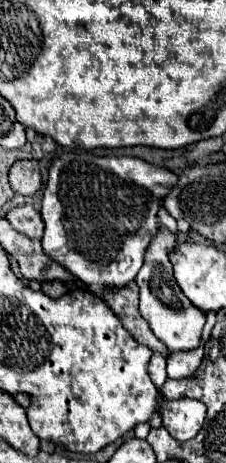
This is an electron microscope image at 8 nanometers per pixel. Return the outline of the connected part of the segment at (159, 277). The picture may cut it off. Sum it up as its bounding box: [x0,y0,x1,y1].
[135,225,205,351]

